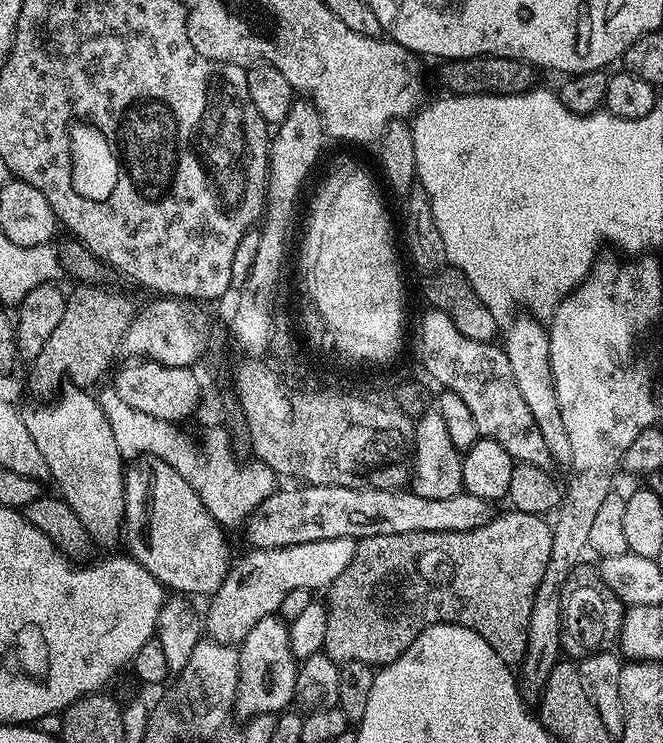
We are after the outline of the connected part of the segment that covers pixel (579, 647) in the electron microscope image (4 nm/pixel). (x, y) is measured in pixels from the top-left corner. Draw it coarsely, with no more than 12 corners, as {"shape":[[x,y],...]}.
{"shape":[[595,567],[562,589],[563,651],[583,658],[619,641],[625,604]]}

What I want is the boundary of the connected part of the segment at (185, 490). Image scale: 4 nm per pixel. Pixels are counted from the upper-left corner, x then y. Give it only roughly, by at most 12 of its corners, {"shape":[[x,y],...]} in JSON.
{"shape":[[162,458],[124,473],[123,543],[165,589],[211,597],[228,540]]}

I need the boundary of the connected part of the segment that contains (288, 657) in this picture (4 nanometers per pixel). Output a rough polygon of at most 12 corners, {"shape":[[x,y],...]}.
{"shape":[[262,618],[238,645],[235,715],[296,700],[289,621]]}

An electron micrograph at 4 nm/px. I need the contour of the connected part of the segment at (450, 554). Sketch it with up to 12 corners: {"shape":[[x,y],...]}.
{"shape":[[552,524],[361,539],[322,649],[383,666],[461,624],[528,653]]}

